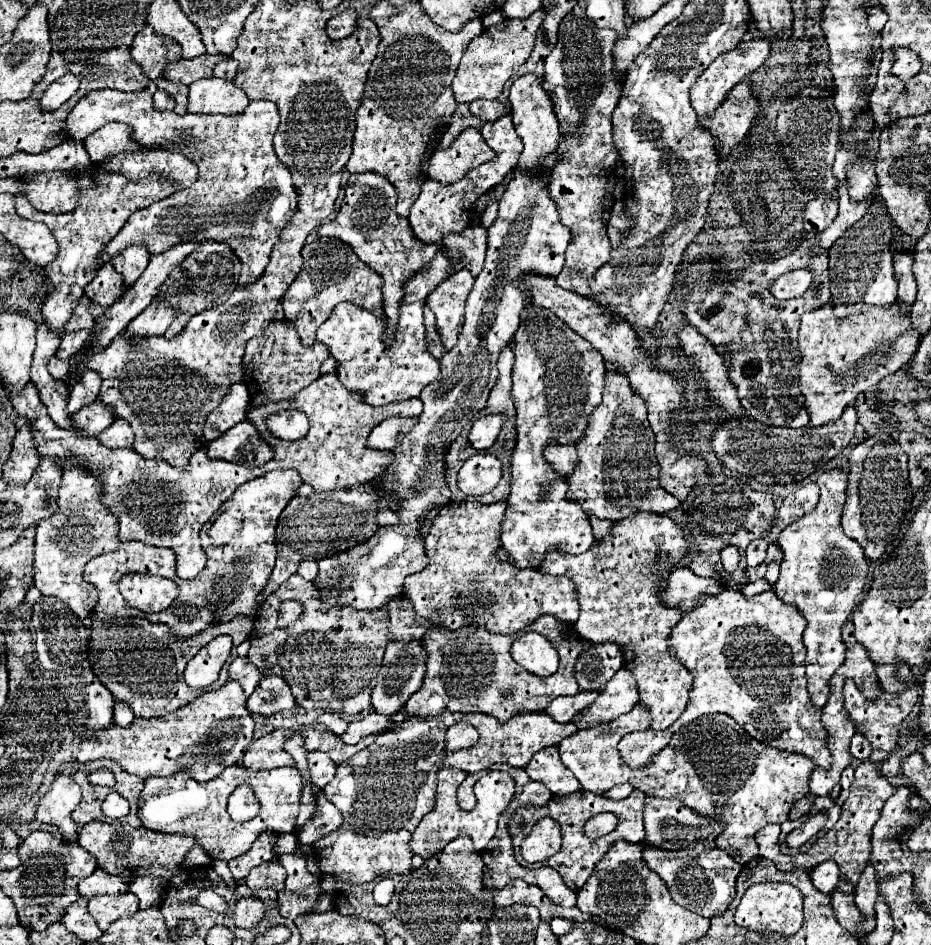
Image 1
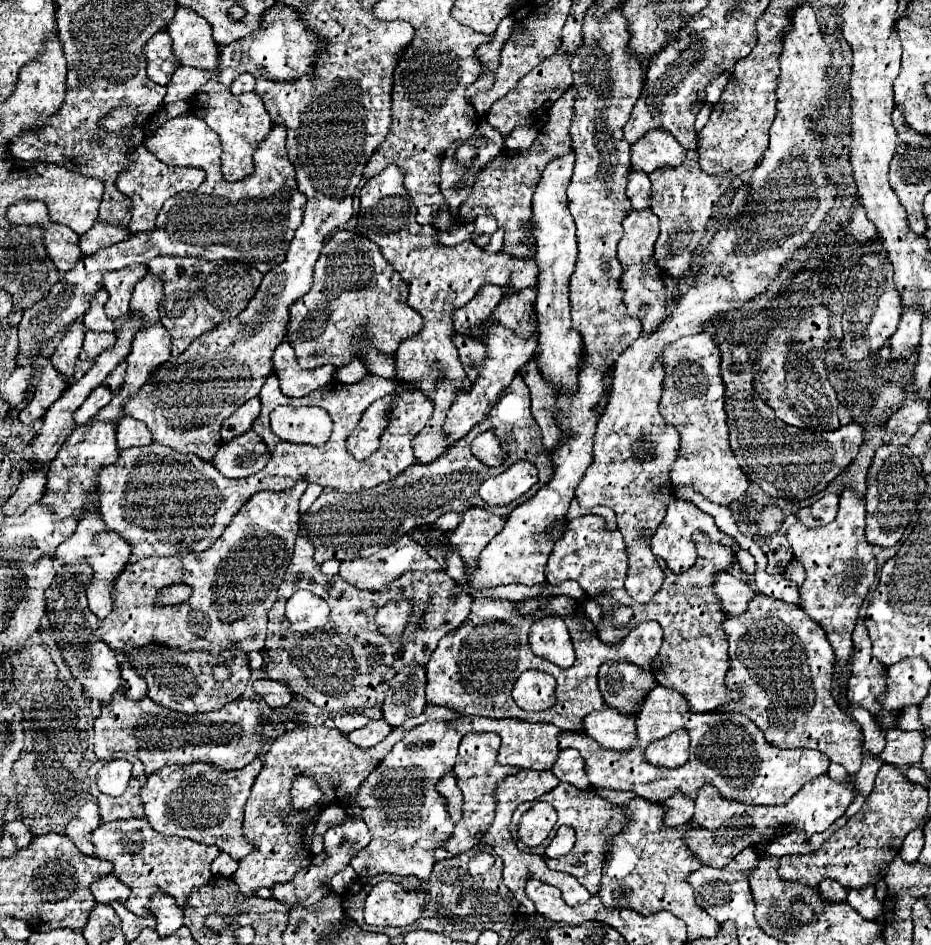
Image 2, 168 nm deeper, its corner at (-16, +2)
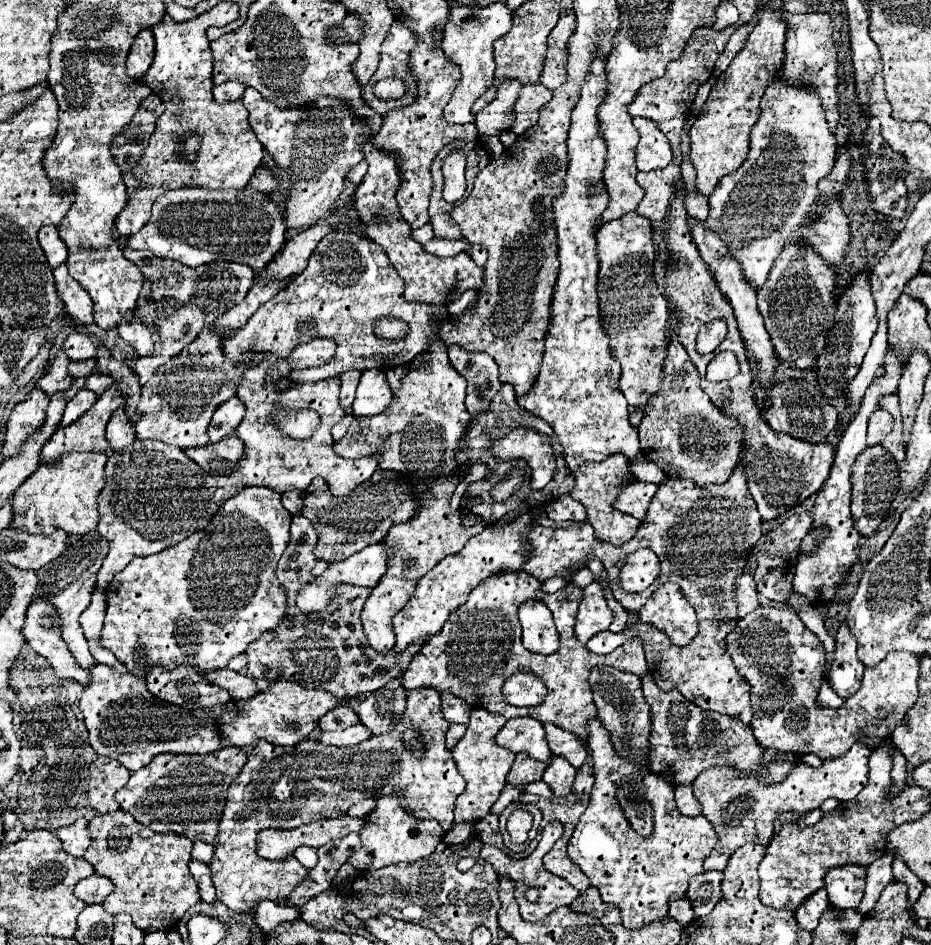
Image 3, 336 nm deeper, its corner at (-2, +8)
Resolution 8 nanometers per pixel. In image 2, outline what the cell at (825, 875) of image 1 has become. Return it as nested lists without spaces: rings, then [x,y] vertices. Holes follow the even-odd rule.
[[[824,880],[820,886],[818,886],[818,894],[824,902],[830,902],[830,904],[836,904],[836,902],[844,902],[846,900],[846,888],[832,882],[832,880]]]

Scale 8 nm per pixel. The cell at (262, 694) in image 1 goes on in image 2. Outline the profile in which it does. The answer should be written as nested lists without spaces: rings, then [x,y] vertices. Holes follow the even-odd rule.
[[[256,680],[254,694],[258,698],[262,698],[270,708],[290,706],[294,700],[294,694],[288,690],[288,686],[284,686],[282,682],[276,682],[276,680]]]

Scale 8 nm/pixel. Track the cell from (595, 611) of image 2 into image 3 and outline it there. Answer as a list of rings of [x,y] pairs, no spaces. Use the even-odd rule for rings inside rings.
[[[592,582],[590,586],[586,586],[580,608],[578,608],[578,616],[576,616],[576,638],[582,644],[586,644],[596,632],[608,630],[612,618],[614,614],[606,606],[600,584]]]

